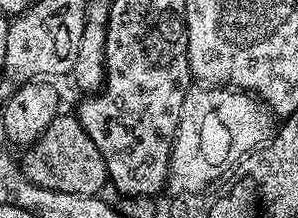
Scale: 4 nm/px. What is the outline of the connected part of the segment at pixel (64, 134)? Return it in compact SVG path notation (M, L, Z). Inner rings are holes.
M60 112L45 128L45 132L21 154L23 175L33 184L41 184L41 188L53 188L53 192L73 192L77 196L98 195L109 179L105 160L101 152L97 152L97 144L89 140L89 132L81 128L78 117L74 113Z

